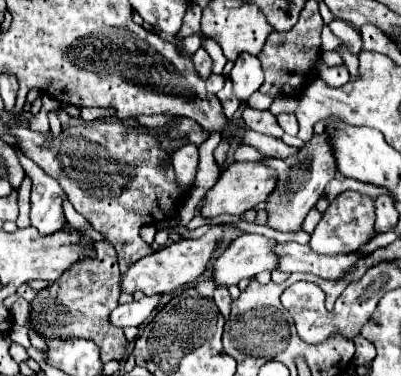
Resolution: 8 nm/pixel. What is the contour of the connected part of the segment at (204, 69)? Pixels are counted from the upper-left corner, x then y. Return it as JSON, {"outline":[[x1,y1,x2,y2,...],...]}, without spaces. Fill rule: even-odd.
{"outline":[[201,47,193,57,191,57,193,65,195,65,195,71,199,73,199,77,207,79,211,75,211,57,207,55,207,51]]}

